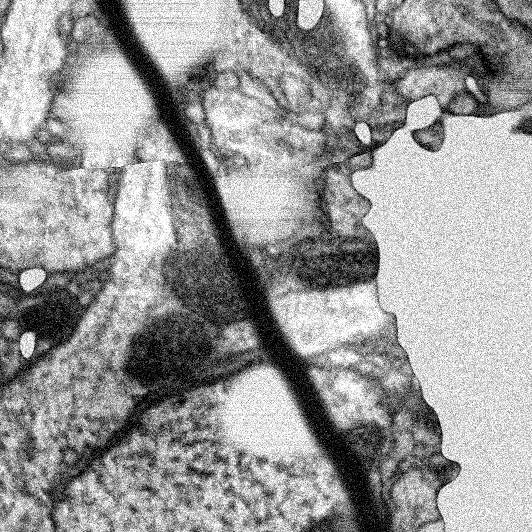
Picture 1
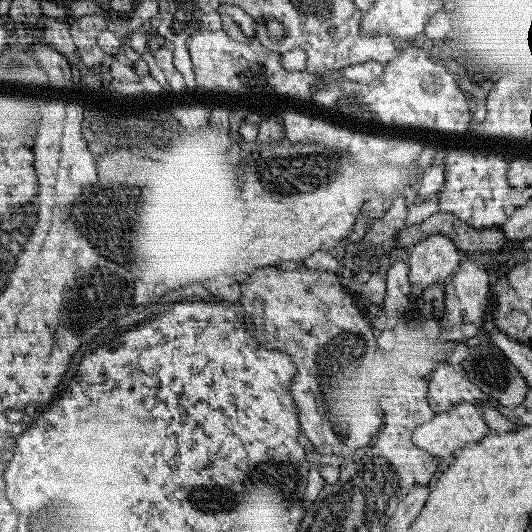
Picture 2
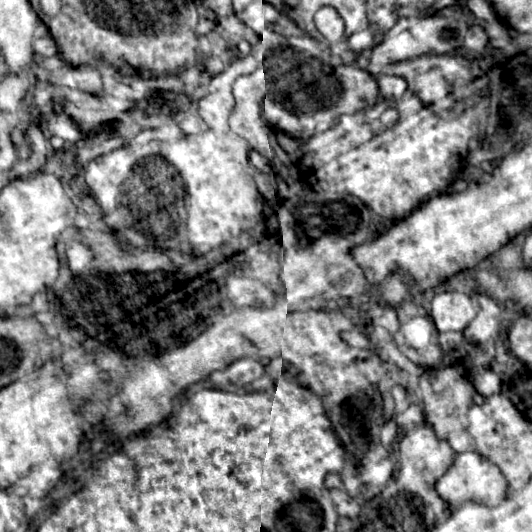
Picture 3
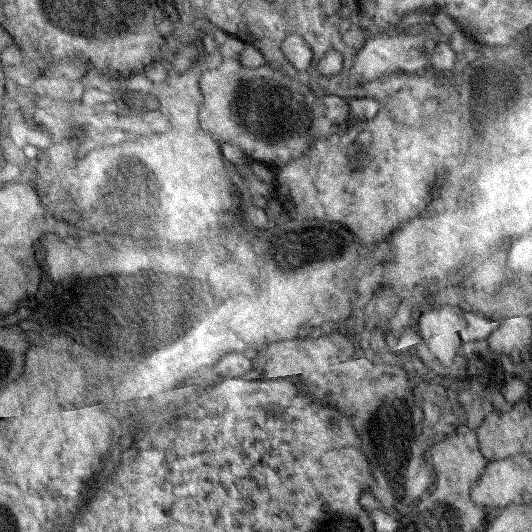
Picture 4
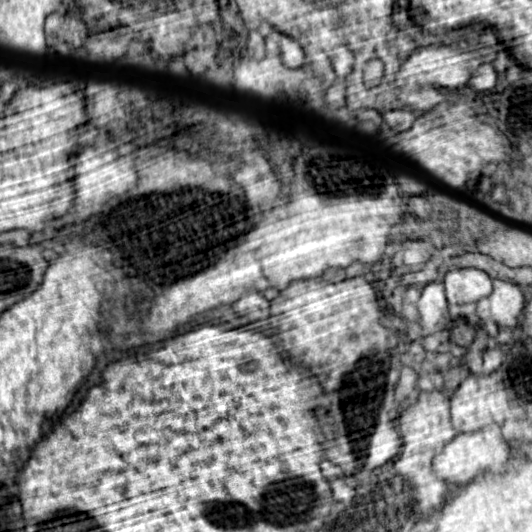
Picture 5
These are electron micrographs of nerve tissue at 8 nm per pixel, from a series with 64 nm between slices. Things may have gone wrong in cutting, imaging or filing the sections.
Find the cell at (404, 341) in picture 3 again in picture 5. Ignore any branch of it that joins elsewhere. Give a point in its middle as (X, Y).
(432, 304)

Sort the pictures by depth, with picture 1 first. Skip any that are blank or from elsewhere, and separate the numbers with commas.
1, 2, 5, 4, 3

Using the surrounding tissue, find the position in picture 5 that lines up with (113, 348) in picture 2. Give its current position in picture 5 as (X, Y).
(137, 360)

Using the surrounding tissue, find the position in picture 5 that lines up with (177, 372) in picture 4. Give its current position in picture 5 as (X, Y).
(193, 309)

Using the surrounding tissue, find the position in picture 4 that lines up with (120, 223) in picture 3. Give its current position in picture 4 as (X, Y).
(98, 226)

